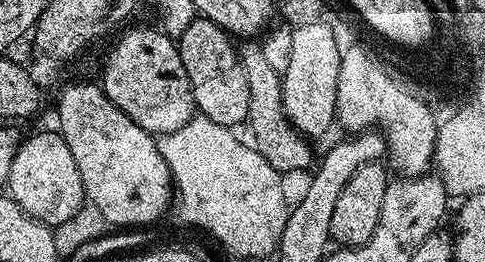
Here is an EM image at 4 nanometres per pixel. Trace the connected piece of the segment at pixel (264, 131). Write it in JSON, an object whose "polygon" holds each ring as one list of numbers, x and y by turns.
{"polygon":[[243,39,238,42,237,52,239,55,239,65,245,71,245,83,249,83,249,115,247,116,247,120,245,122,246,128,251,128,251,137,250,140,253,142,254,149,257,150,261,155,265,157,272,164,272,166,278,171,279,174,288,175,288,173,299,173,302,169,310,170,313,165,313,157,311,161,311,145,312,142,308,140,308,138,304,137,302,133,299,132,298,129,292,125,290,119,287,118,287,112,285,111,285,107,283,106,283,83,281,80,281,74,277,71,273,71,273,66,265,60,265,51,263,50,262,44,258,40,255,39]]}

